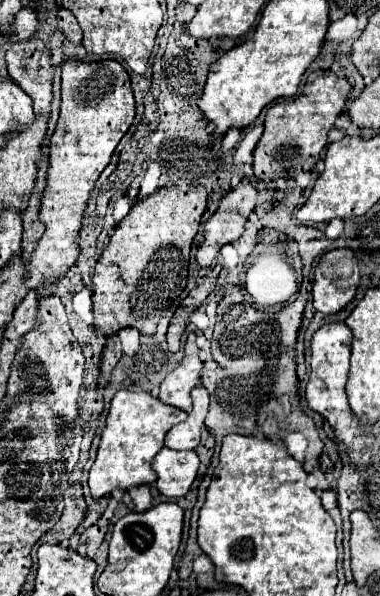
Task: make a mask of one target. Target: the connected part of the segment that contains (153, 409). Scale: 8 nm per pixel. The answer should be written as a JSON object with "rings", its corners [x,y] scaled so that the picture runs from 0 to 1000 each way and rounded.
{"rings":[[[311,654],[289,674],[289,691],[279,701],[279,718],[268,725],[258,765],[237,785],[232,815],[247,839],[284,832],[295,822],[342,822],[368,812],[395,812],[411,805],[400,789],[405,765],[432,752],[437,725],[484,708],[495,695],[400,668],[389,658]]]}

